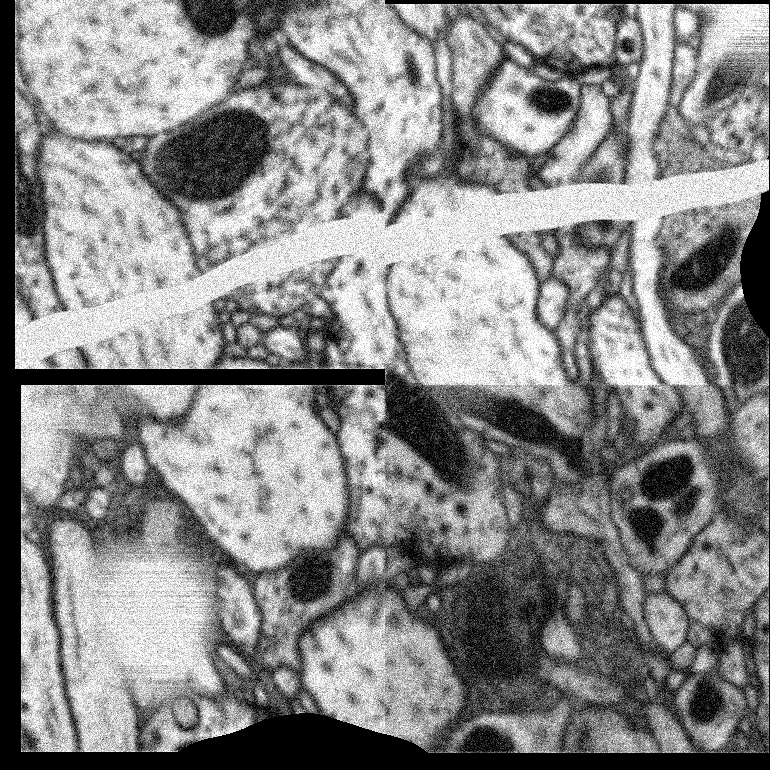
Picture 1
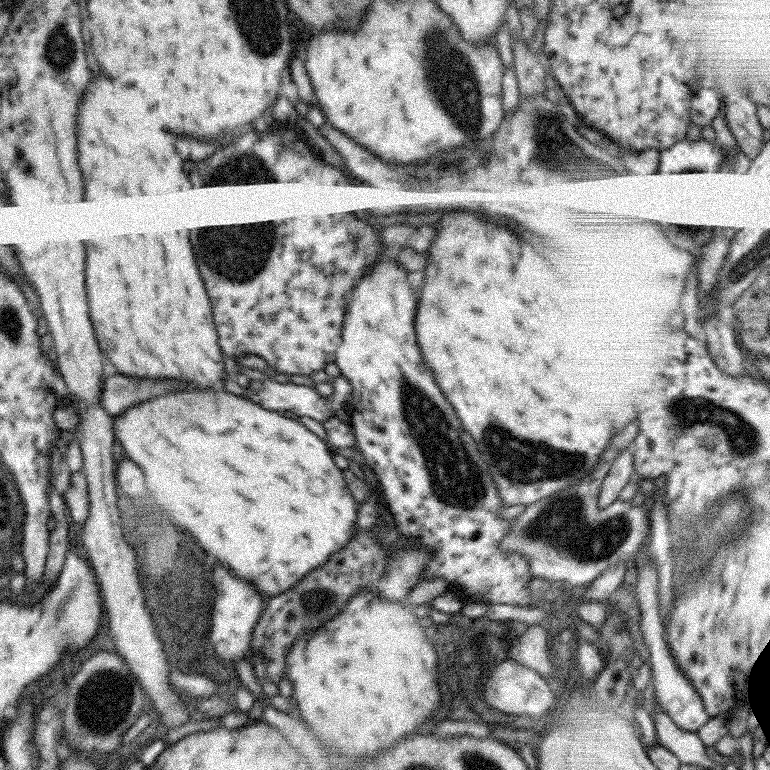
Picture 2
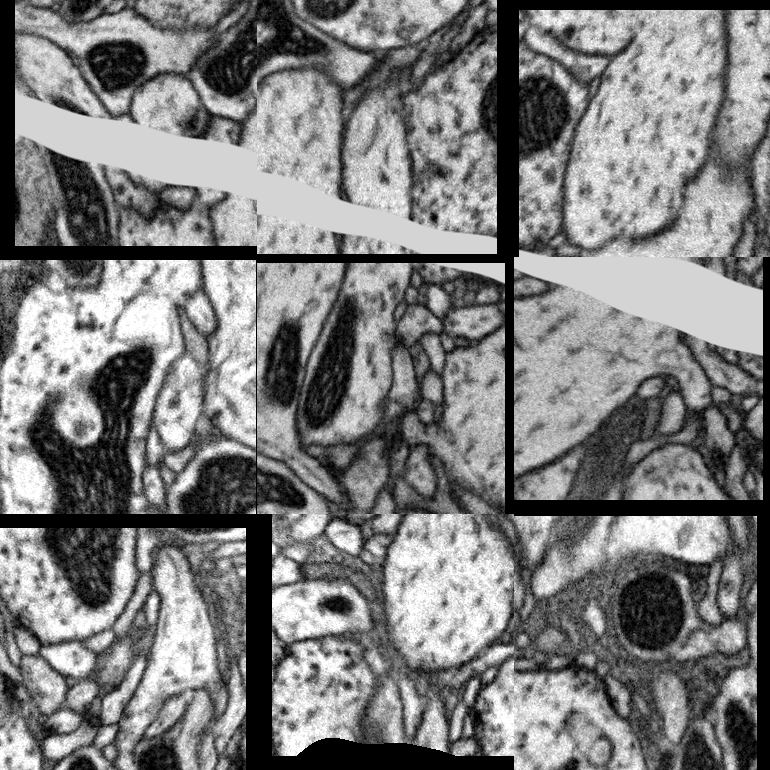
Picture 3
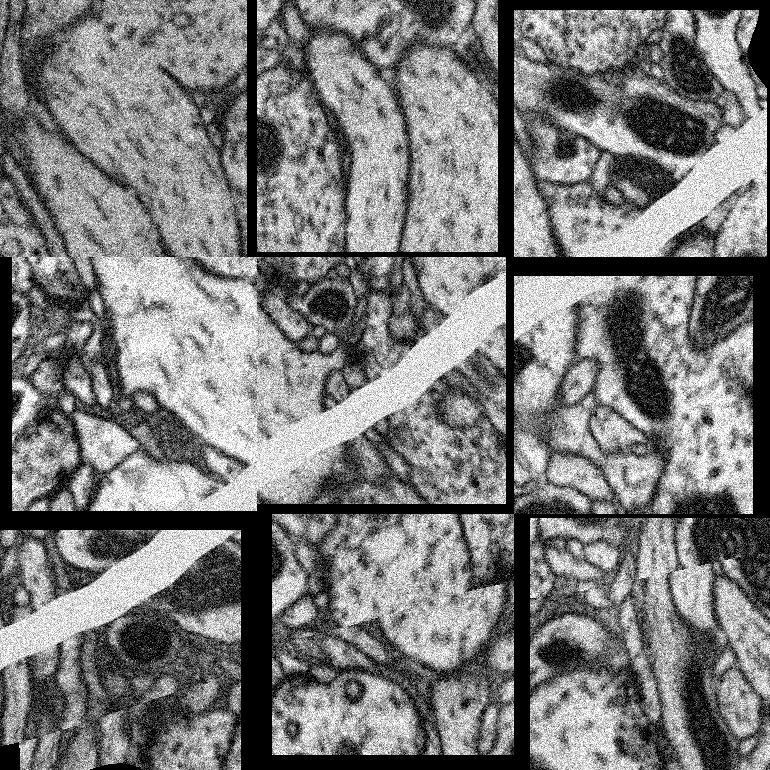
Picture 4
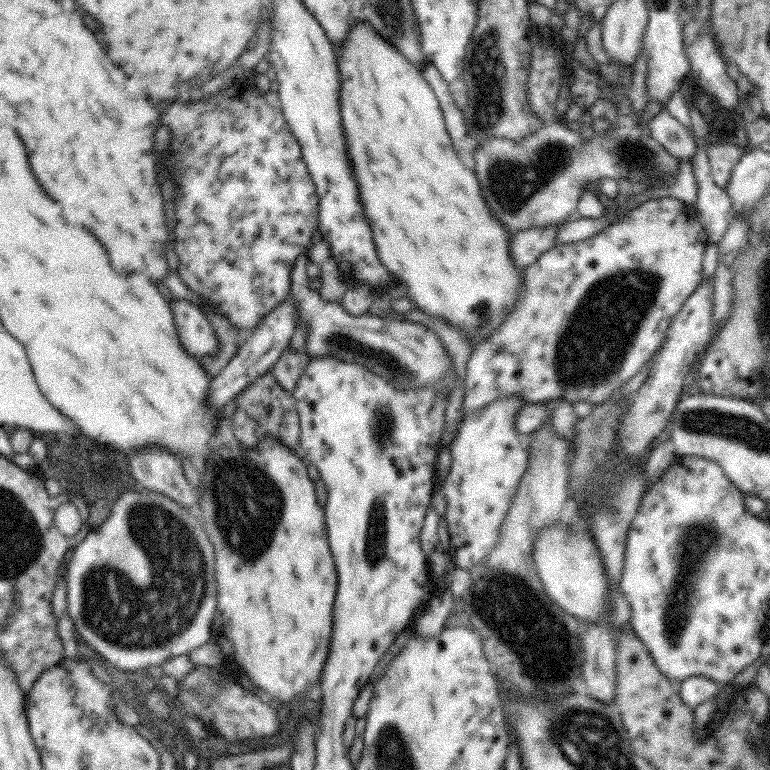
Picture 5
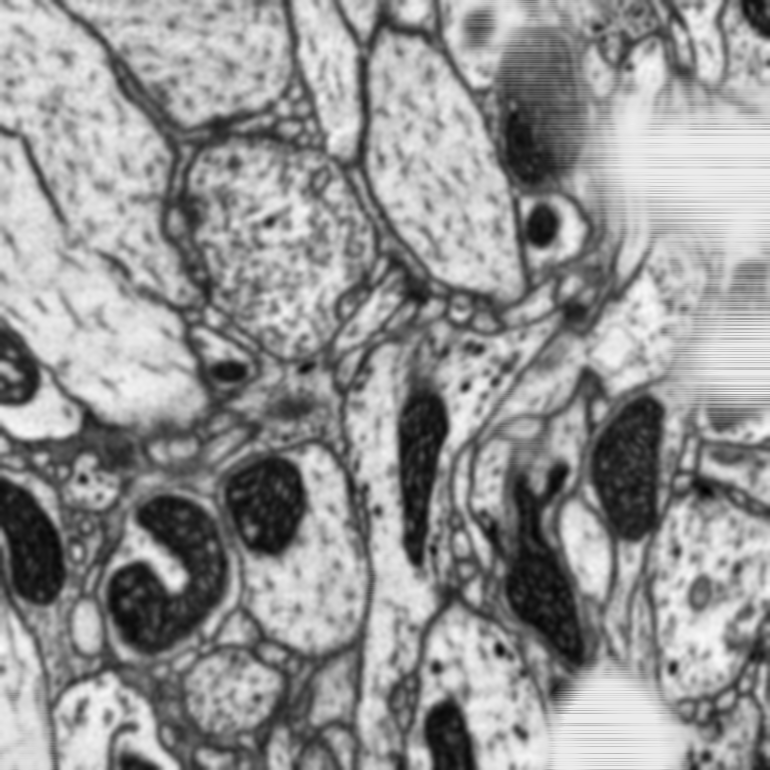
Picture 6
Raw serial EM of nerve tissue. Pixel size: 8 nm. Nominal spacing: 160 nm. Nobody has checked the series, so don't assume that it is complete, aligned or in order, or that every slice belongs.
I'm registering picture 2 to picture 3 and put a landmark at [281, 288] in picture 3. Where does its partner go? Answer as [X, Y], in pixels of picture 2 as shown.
[488, 363]

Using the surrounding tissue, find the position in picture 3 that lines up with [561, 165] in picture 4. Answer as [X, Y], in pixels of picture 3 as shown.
[241, 102]

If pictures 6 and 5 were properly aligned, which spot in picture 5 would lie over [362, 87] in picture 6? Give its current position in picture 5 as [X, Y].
[314, 43]

